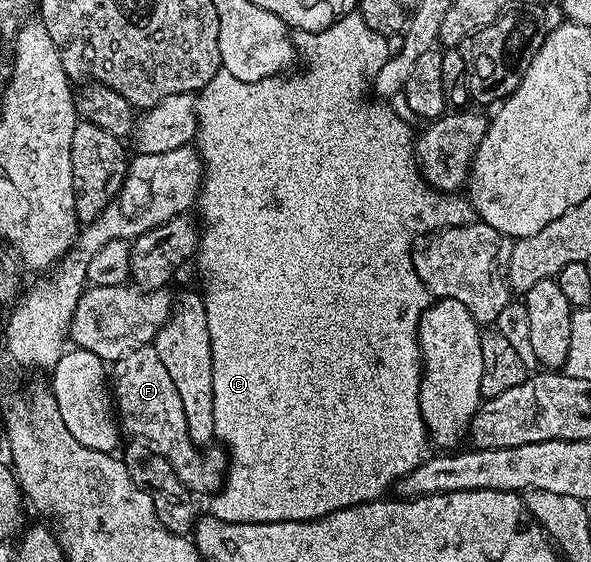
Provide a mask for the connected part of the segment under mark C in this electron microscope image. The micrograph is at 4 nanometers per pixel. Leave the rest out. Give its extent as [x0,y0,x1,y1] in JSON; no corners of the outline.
[195,39,478,523]

